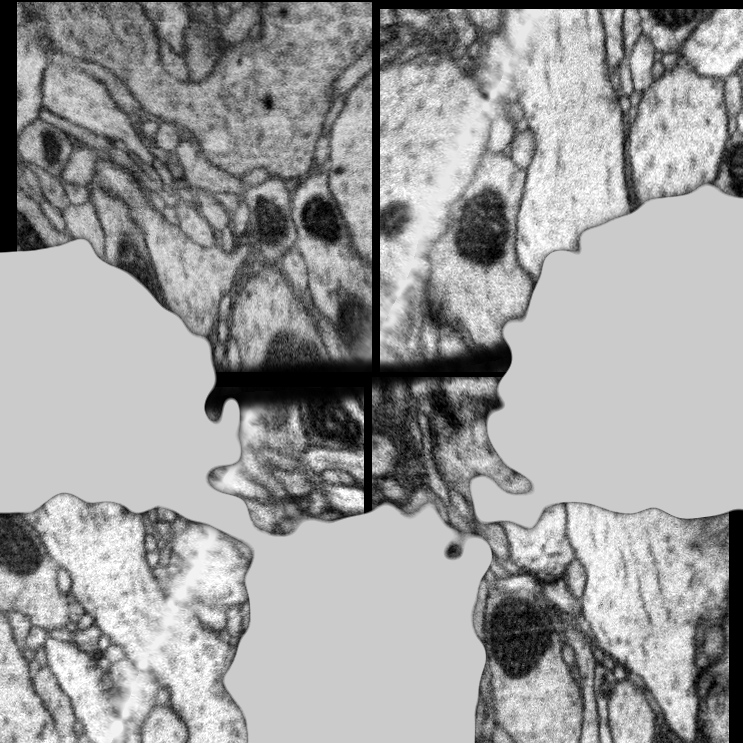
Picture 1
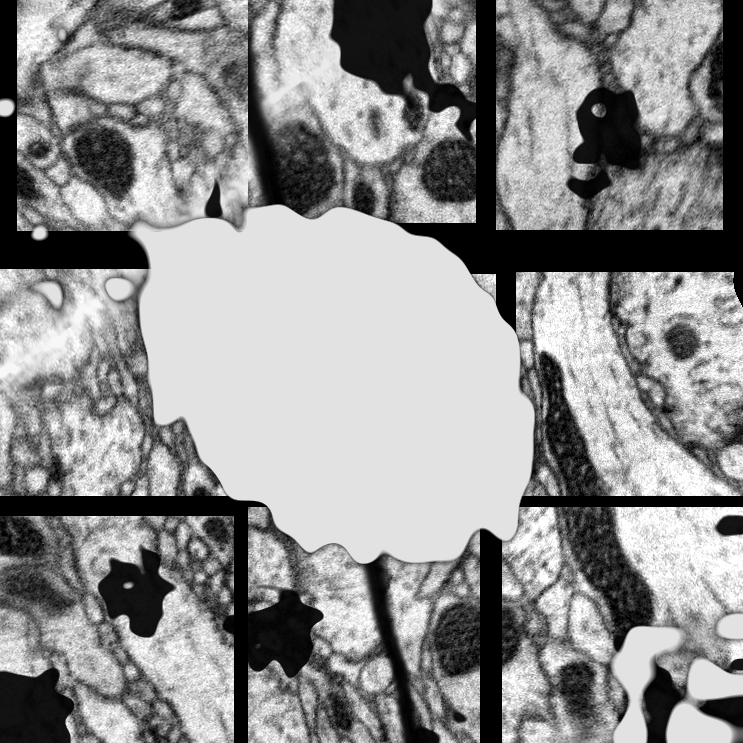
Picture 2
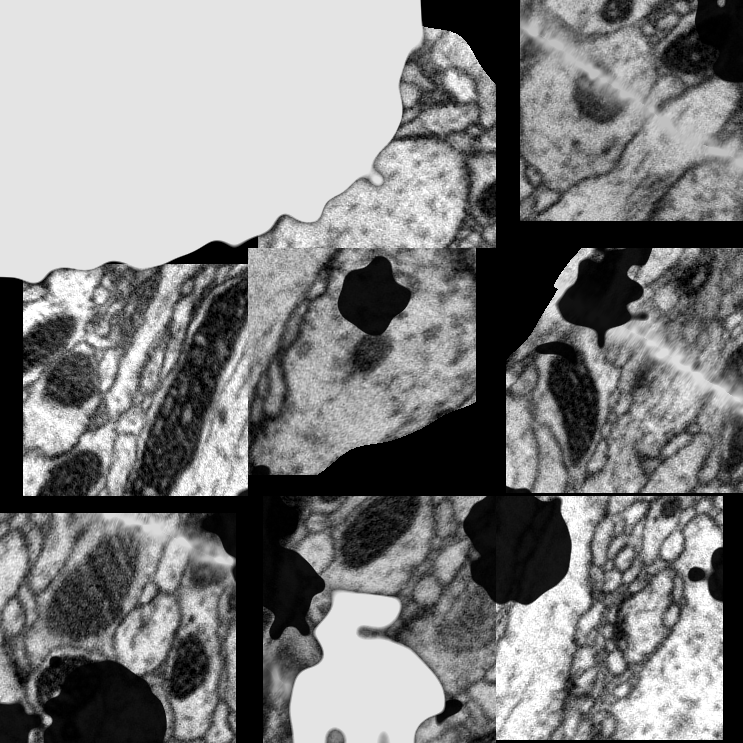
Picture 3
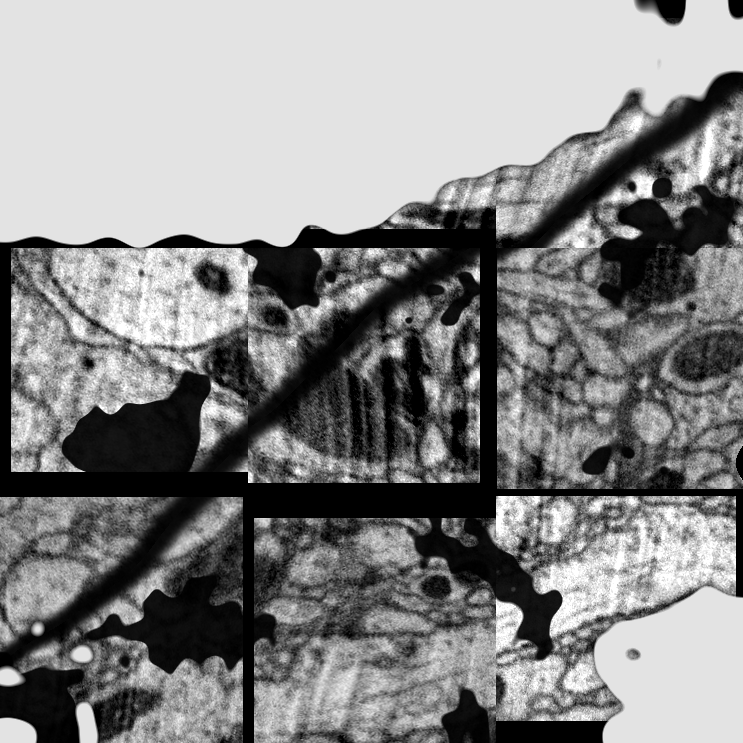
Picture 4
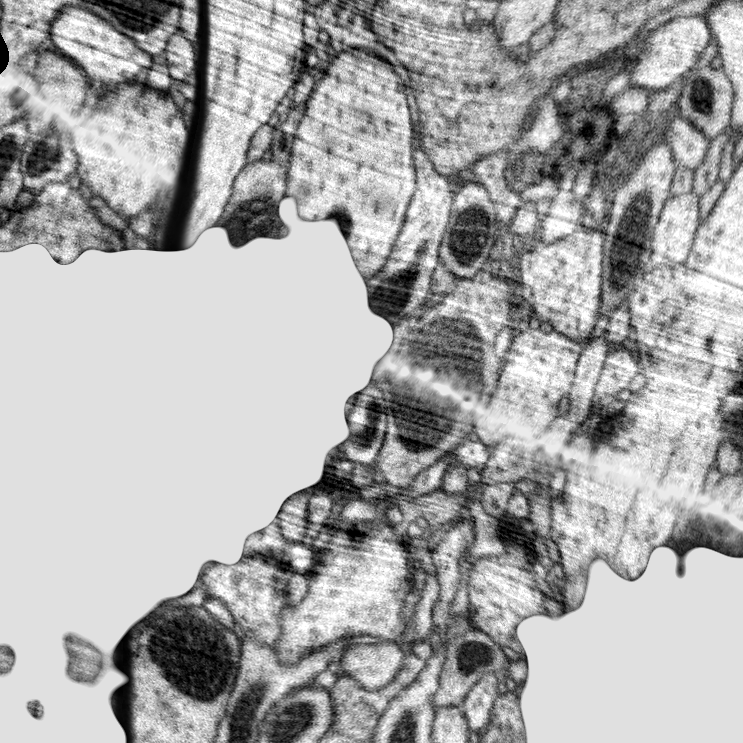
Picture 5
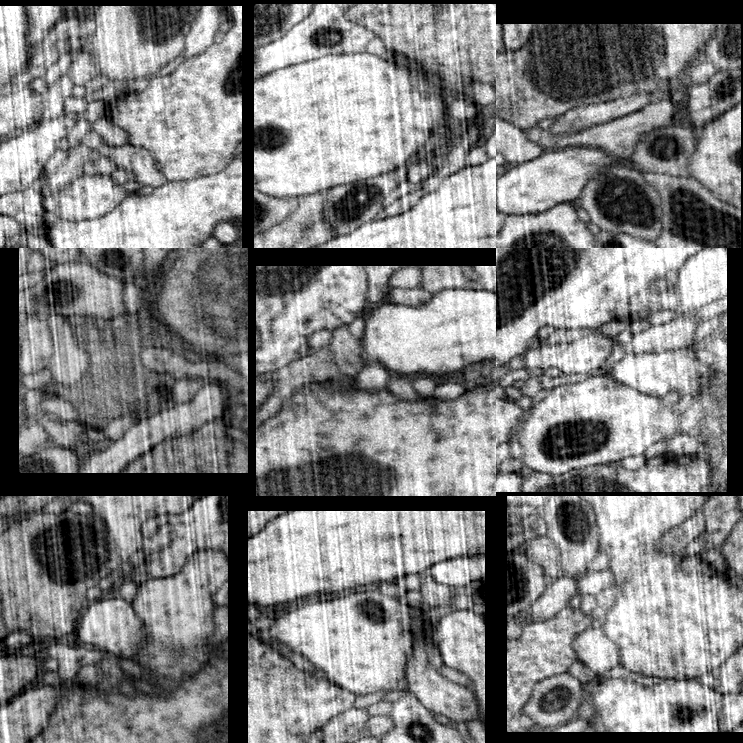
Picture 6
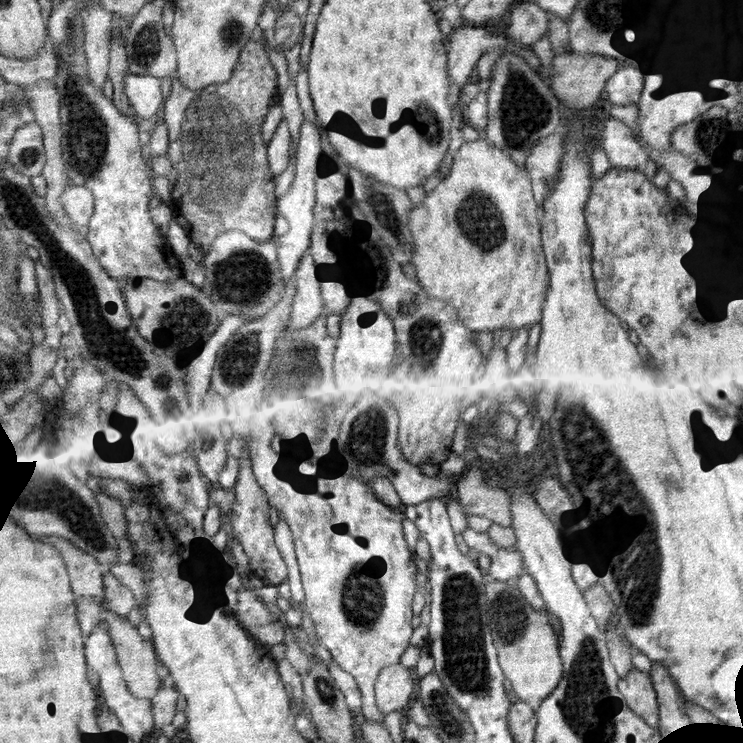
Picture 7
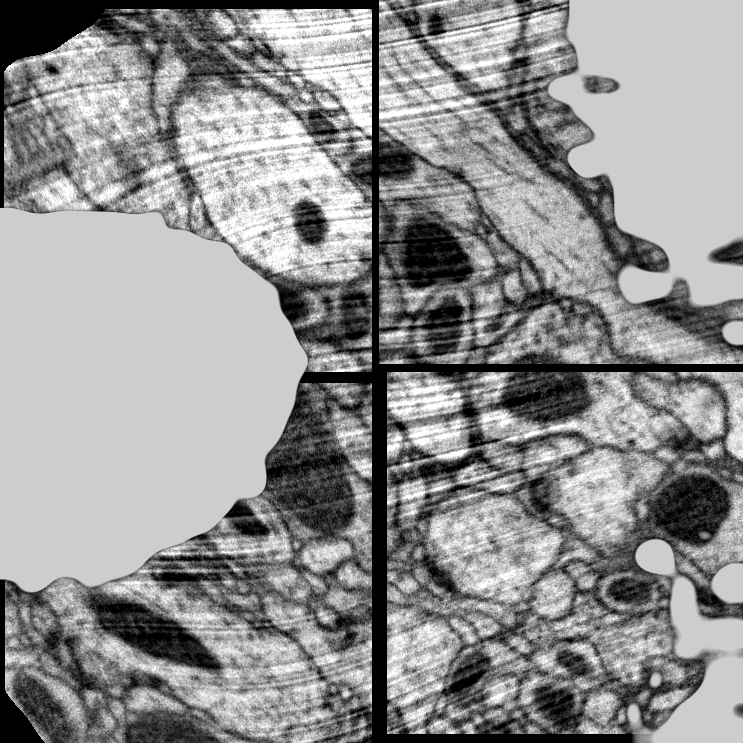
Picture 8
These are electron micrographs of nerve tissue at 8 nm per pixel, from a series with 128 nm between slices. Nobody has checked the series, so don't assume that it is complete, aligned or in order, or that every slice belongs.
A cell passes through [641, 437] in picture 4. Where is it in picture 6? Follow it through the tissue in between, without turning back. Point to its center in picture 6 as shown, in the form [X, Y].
[593, 651]

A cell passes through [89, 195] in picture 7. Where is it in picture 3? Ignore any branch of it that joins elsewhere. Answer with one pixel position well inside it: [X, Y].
[315, 555]

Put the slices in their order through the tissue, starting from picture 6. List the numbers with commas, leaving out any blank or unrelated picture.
6, 8, 5, 1, 4, 2, 3, 7

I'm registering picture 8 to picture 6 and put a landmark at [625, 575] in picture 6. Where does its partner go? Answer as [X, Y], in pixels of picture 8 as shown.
[473, 613]

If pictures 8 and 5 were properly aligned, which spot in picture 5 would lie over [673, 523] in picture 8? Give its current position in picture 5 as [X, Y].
[216, 671]

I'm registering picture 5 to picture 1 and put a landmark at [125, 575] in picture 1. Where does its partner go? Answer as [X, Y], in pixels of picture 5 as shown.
[576, 584]

